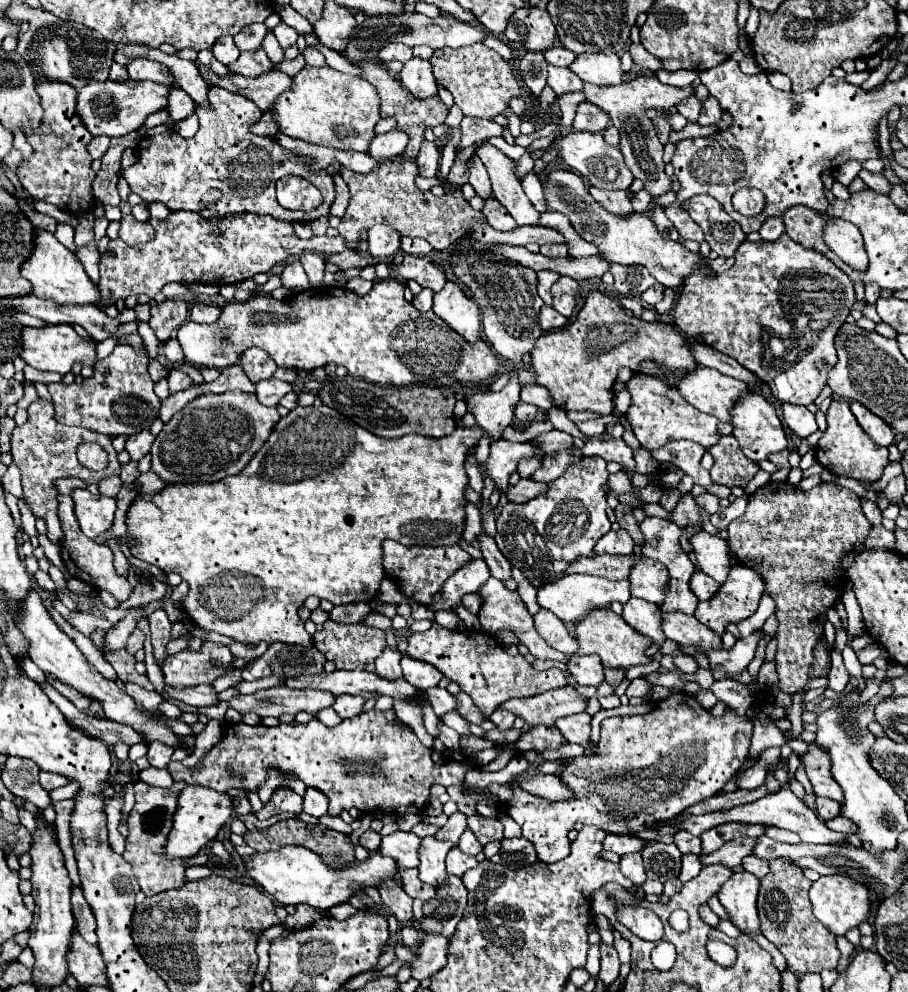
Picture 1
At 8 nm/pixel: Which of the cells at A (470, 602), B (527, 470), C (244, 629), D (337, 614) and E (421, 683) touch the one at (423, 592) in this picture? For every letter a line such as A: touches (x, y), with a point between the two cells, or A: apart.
A: apart
B: apart
C: touches (408, 545)
D: apart
E: apart

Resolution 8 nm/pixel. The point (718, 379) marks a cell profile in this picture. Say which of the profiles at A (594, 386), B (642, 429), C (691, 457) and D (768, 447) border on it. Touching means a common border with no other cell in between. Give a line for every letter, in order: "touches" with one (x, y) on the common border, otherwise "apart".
A: touches (691, 370)
B: touches (694, 406)
C: apart
D: touches (735, 402)

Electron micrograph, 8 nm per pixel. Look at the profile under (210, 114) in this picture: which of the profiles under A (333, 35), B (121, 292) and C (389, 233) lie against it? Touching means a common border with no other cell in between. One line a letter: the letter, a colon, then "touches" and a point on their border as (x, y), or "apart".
A: apart
B: touches (232, 215)
C: apart

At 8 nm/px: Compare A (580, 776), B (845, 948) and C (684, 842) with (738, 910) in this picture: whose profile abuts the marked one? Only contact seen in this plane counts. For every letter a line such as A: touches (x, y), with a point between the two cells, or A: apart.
A: apart
B: apart
C: apart

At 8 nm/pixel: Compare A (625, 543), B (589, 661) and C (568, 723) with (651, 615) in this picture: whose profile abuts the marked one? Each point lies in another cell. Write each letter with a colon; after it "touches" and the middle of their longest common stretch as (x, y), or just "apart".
A: apart
B: apart
C: apart

